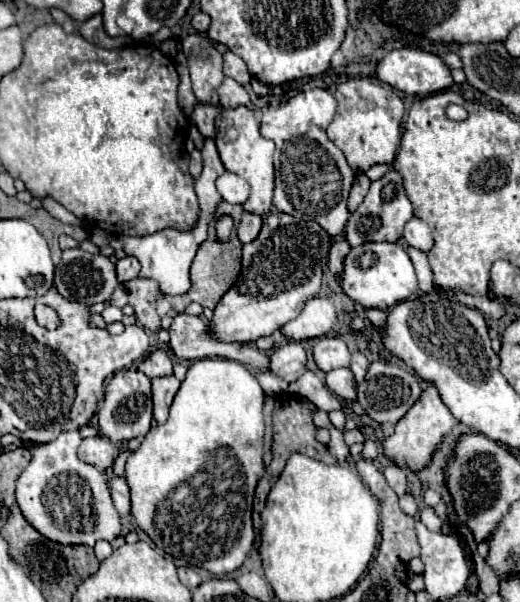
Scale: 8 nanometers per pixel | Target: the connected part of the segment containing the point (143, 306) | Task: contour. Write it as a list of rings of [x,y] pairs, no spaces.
[[[136,278],[136,280],[124,282],[116,288],[110,296],[110,304],[118,306],[118,308],[124,308],[126,304],[134,306],[136,320],[148,330],[158,330],[160,328],[160,316],[156,312],[158,294],[160,294],[160,290],[154,280]]]

